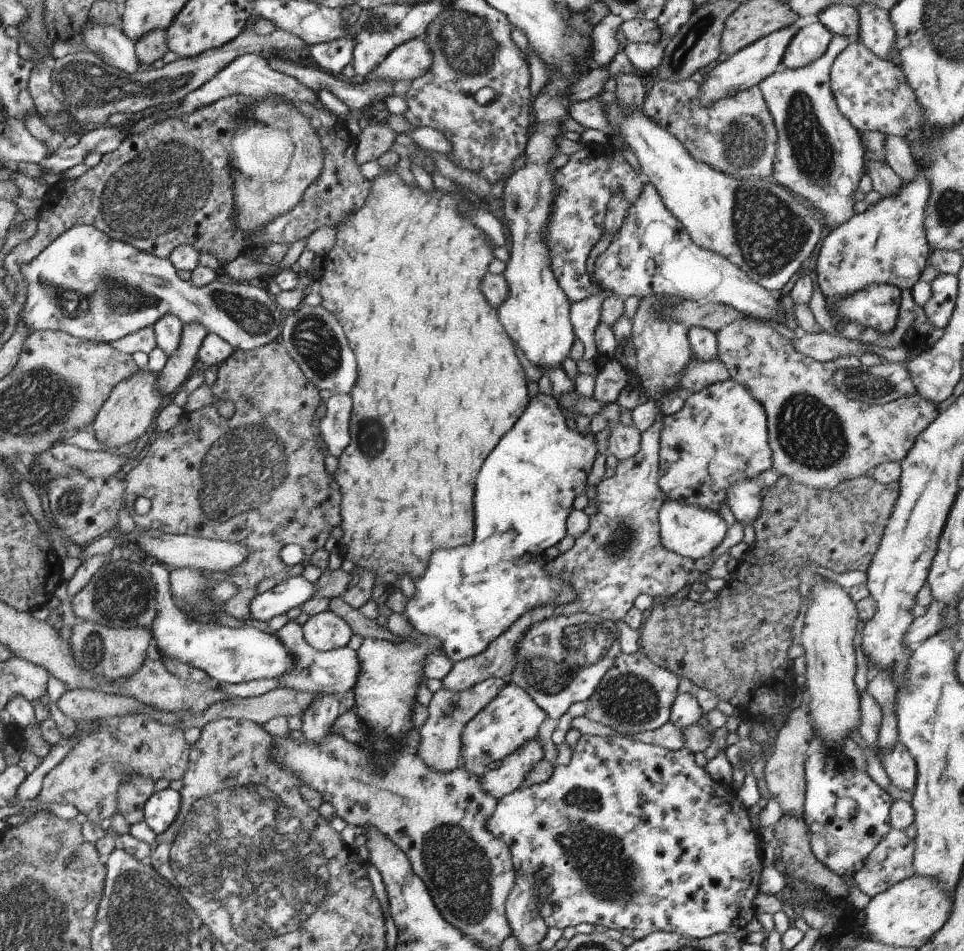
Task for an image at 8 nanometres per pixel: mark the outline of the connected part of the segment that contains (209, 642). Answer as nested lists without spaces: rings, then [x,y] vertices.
[[[158,562],[150,566],[151,576],[157,587],[157,617],[153,619],[151,632],[161,657],[173,659],[180,663],[195,667],[206,672],[210,679],[222,683],[245,683],[252,680],[278,678],[288,669],[293,669],[293,657],[286,651],[276,635],[266,634],[258,626],[244,625],[241,628],[228,628],[216,623],[202,623],[189,617],[188,613],[182,612],[175,606],[171,597],[171,585],[169,584],[170,568],[164,567]]]

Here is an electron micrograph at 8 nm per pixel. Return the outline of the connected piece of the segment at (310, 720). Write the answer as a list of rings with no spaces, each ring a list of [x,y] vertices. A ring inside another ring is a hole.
[[[318,693],[303,713],[300,735],[308,741],[319,742],[333,732],[333,725],[340,715],[338,693]]]

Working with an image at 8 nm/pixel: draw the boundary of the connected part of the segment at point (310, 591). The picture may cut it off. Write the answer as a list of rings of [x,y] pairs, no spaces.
[[[302,575],[280,580],[272,590],[257,595],[249,605],[251,619],[268,623],[272,618],[284,615],[294,607],[300,607],[314,597],[317,587]]]

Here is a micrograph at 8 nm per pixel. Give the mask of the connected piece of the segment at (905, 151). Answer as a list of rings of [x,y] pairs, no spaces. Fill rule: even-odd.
[[[886,135],[885,162],[903,180],[912,182],[919,175],[916,154],[912,154],[908,140],[894,135]]]

